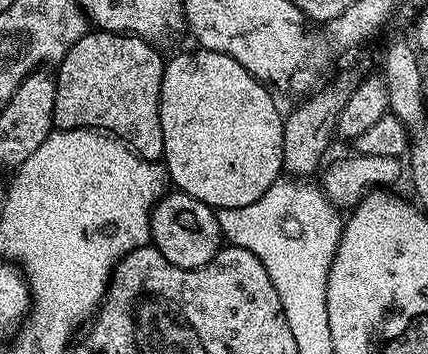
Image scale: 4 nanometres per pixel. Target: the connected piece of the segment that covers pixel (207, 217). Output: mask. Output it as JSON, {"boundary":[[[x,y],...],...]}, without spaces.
{"boundary":[[[179,192],[165,193],[152,209],[150,220],[151,245],[170,264],[178,268],[202,268],[222,249],[220,219],[217,211],[202,204],[202,200],[194,200],[194,196]]]}

